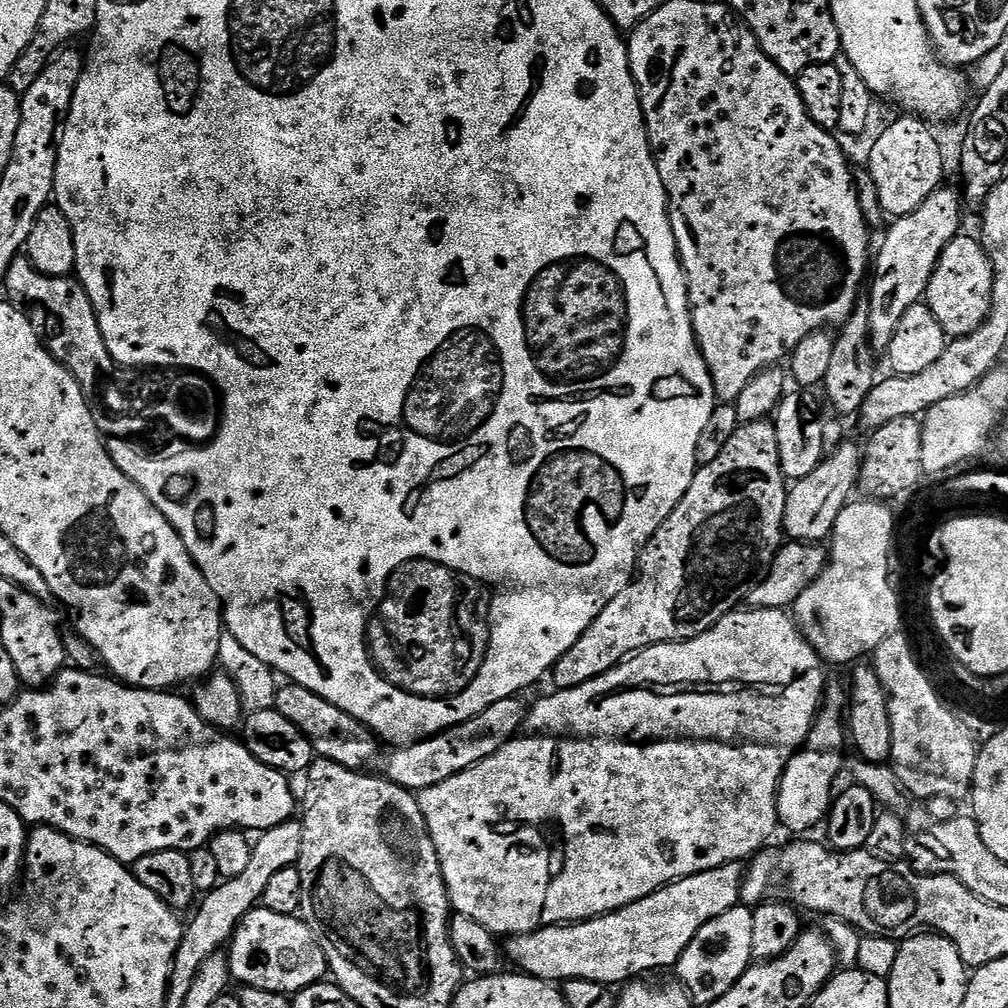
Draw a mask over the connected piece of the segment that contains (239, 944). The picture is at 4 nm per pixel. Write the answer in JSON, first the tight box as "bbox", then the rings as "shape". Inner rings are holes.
{"bbox":[226,906,329,994],"shape":[[[263,906],[253,908],[241,918],[226,955],[233,981],[237,985],[256,987],[258,990],[295,994],[311,984],[321,983],[329,975],[328,963],[322,946],[316,941],[315,934],[308,929],[307,924],[300,919],[299,915],[287,916],[285,912],[275,912]]]}

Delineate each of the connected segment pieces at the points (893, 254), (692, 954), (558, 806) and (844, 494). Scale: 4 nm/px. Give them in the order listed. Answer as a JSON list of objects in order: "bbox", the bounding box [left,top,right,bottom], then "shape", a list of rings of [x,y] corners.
[{"bbox":[866,187,965,350],"shape":[[[940,187],[922,206],[918,206],[918,210],[895,217],[891,221],[892,229],[890,224],[883,233],[880,253],[874,256],[874,272],[880,277],[866,294],[870,306],[870,338],[873,348],[877,350],[888,349],[890,342],[894,342],[894,334],[898,334],[898,325],[902,323],[906,310],[927,297],[930,278],[942,258],[942,250],[946,250],[954,237],[961,235],[960,223],[964,220],[965,205],[961,193],[948,187]]]},{"bbox":[676,905,753,1006],"shape":[[[736,905],[698,930],[694,941],[683,951],[676,964],[677,979],[692,997],[693,1003],[710,1006],[733,988],[752,962],[751,931],[753,930],[753,909],[749,905]]]},{"bbox":[418,608,826,938],"shape":[[[752,608],[737,610],[730,615],[724,616],[706,634],[702,634],[693,640],[679,640],[676,644],[659,644],[644,648],[637,652],[635,656],[628,659],[616,668],[611,668],[606,674],[596,676],[590,682],[586,682],[577,688],[561,688],[553,691],[553,696],[548,696],[545,700],[540,700],[536,705],[531,705],[530,711],[526,716],[526,724],[534,731],[529,736],[525,734],[517,735],[515,740],[506,742],[490,758],[475,764],[473,768],[462,770],[454,778],[446,778],[446,782],[438,782],[438,786],[423,788],[418,794],[422,818],[426,818],[426,826],[430,830],[430,838],[434,842],[434,850],[438,850],[438,862],[442,866],[442,878],[448,887],[448,901],[452,904],[456,912],[466,914],[474,918],[474,922],[482,922],[486,930],[490,930],[497,937],[511,938],[521,936],[527,932],[536,932],[539,928],[549,928],[555,924],[574,924],[577,920],[590,920],[594,916],[603,916],[606,912],[613,912],[630,902],[638,902],[638,898],[646,898],[646,894],[657,892],[663,884],[672,884],[675,880],[681,880],[694,874],[702,874],[706,870],[721,868],[723,864],[733,862],[744,862],[756,855],[769,843],[768,840],[778,831],[778,806],[776,805],[776,795],[779,792],[779,780],[786,770],[787,763],[793,756],[793,750],[799,749],[811,732],[813,720],[821,709],[822,697],[824,695],[826,668],[825,661],[821,659],[819,653],[815,651],[805,639],[797,622],[787,611],[778,608]]]},{"bbox":[784,442,861,542],"shape":[[[845,442],[836,453],[825,455],[824,461],[816,467],[814,474],[791,485],[786,502],[784,530],[793,541],[824,542],[831,537],[832,527],[835,526],[839,512],[853,499],[852,491],[857,491],[861,459],[861,445]]]}]

